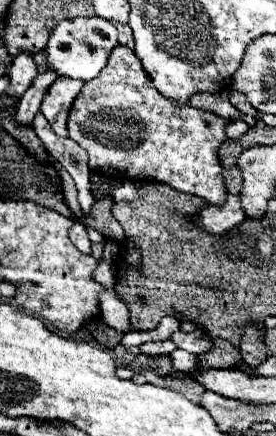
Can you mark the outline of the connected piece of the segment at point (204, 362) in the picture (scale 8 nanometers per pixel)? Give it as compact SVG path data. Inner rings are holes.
M214 339L214 345L208 353L200 355L198 369L234 369L240 359L240 351L224 339Z

